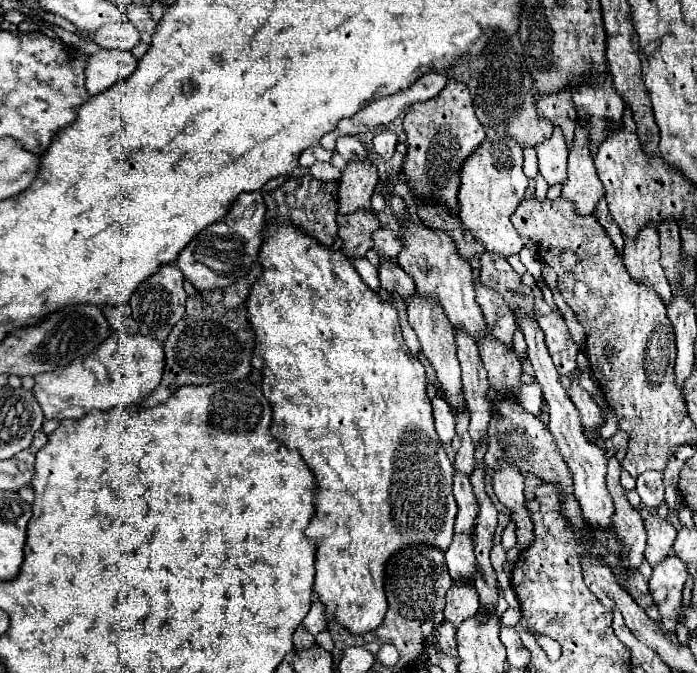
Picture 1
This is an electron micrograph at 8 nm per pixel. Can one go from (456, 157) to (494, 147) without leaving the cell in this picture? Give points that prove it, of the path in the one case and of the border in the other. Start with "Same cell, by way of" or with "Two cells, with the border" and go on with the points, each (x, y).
Two cells, with the border (459, 219), (458, 191), (460, 190), (461, 172), (464, 163), (466, 163), (466, 161), (482, 146), (482, 143), (485, 143), (486, 131)

